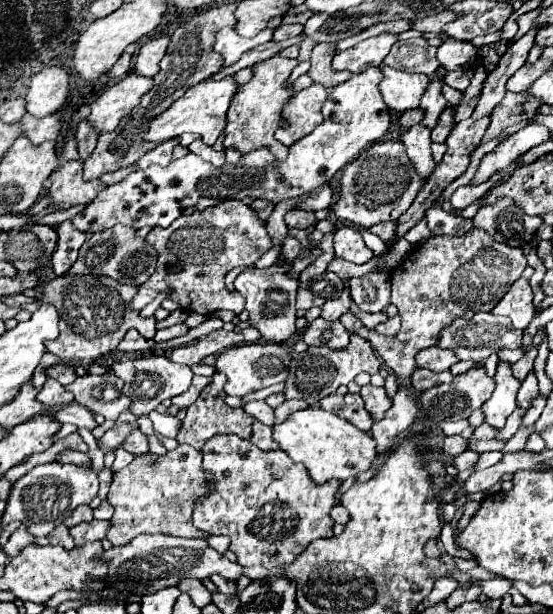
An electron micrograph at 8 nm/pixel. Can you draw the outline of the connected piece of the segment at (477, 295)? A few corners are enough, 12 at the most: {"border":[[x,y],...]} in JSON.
{"border":[[478,228],[430,238],[392,272],[396,336],[352,312],[400,380],[456,318],[490,312],[522,276],[522,248]]}

